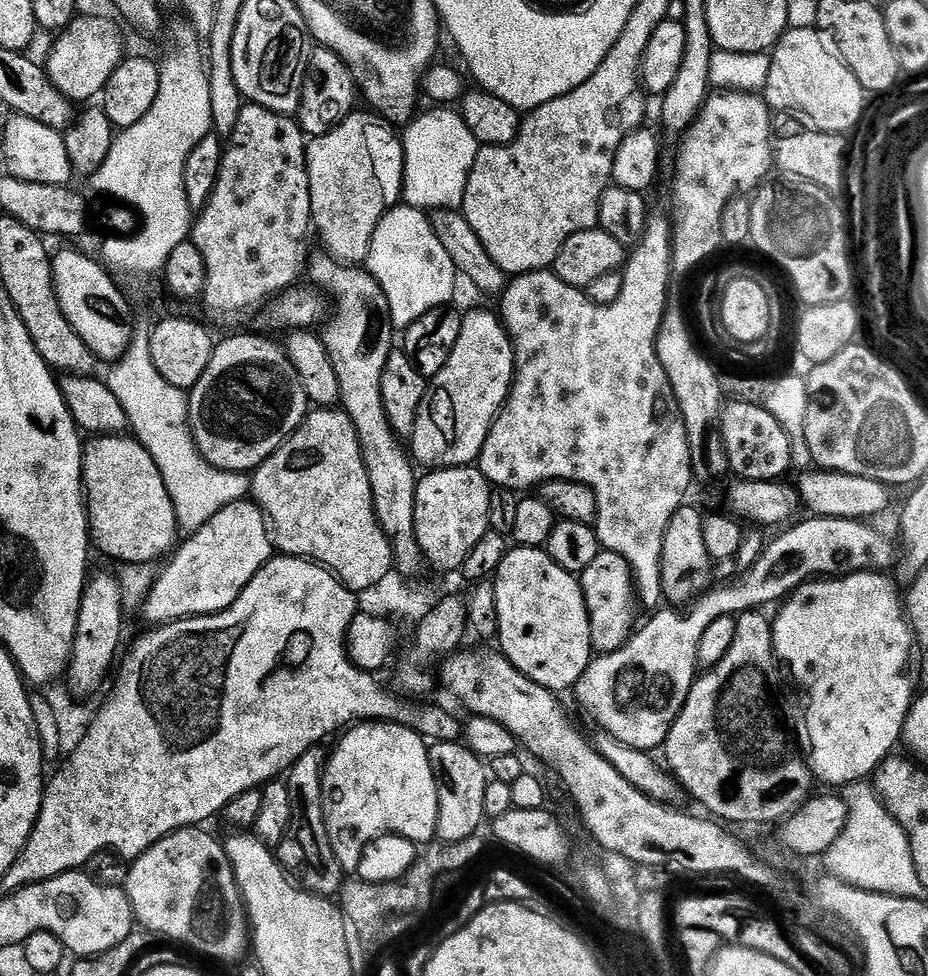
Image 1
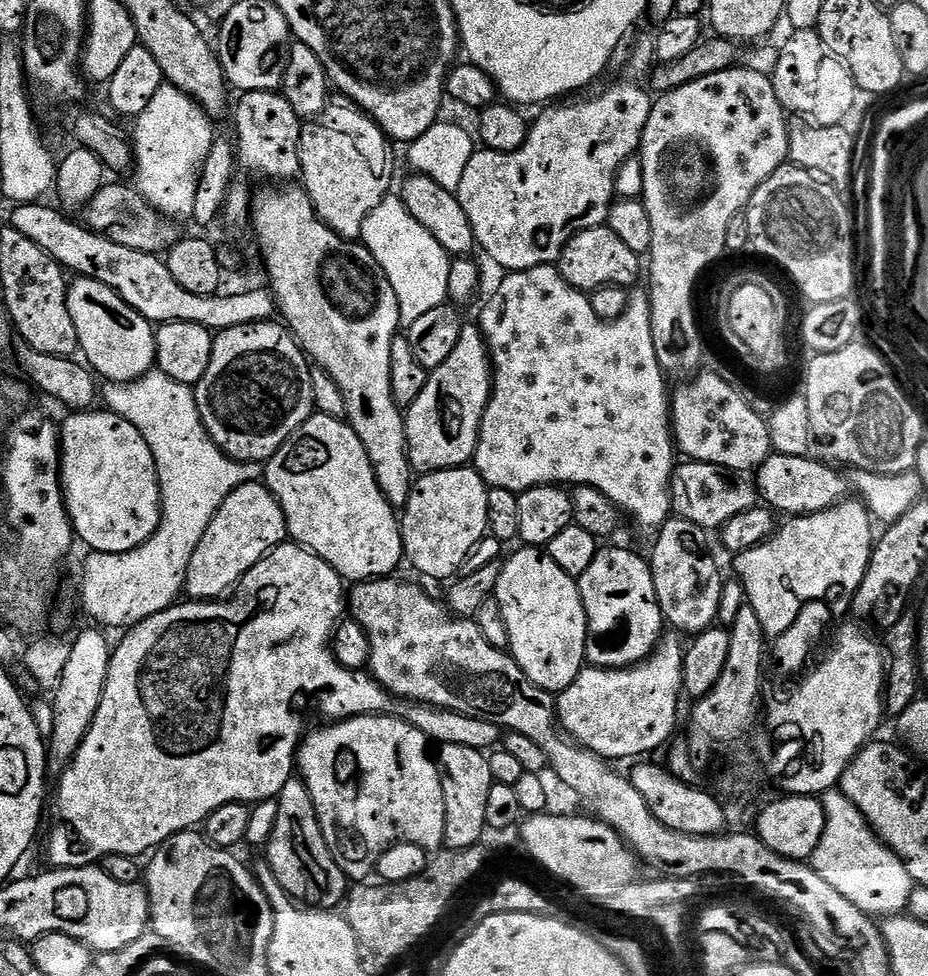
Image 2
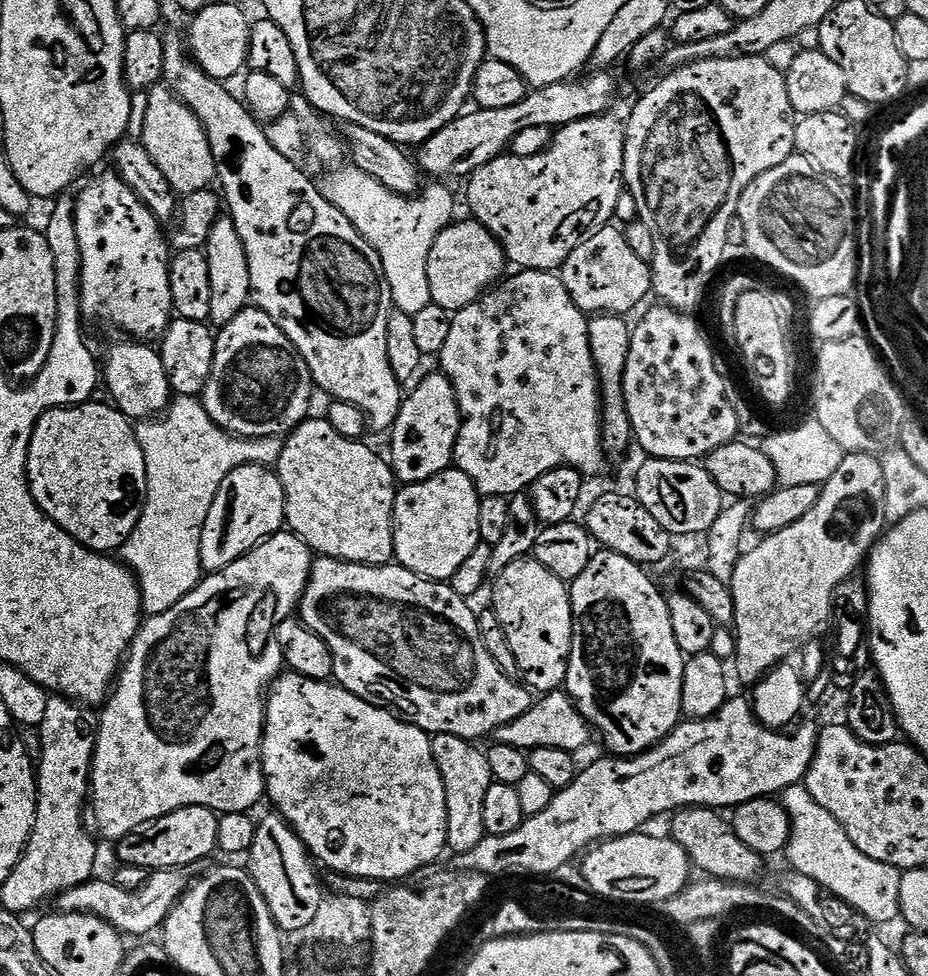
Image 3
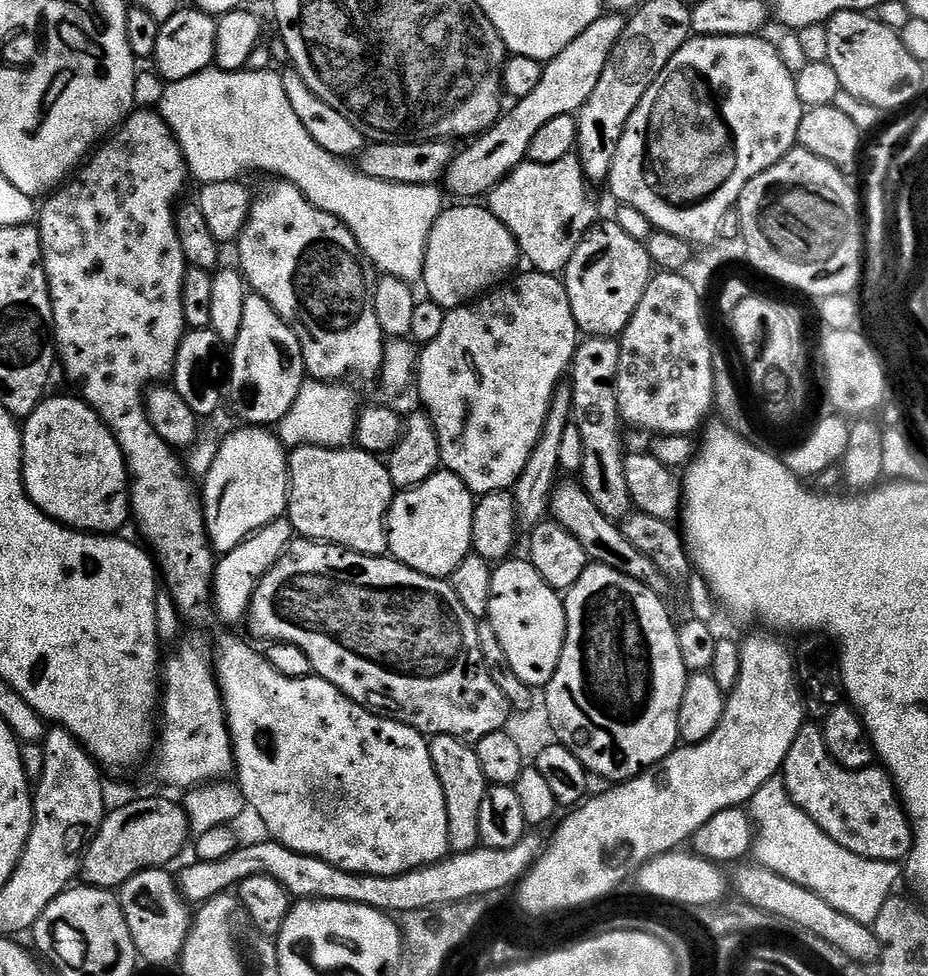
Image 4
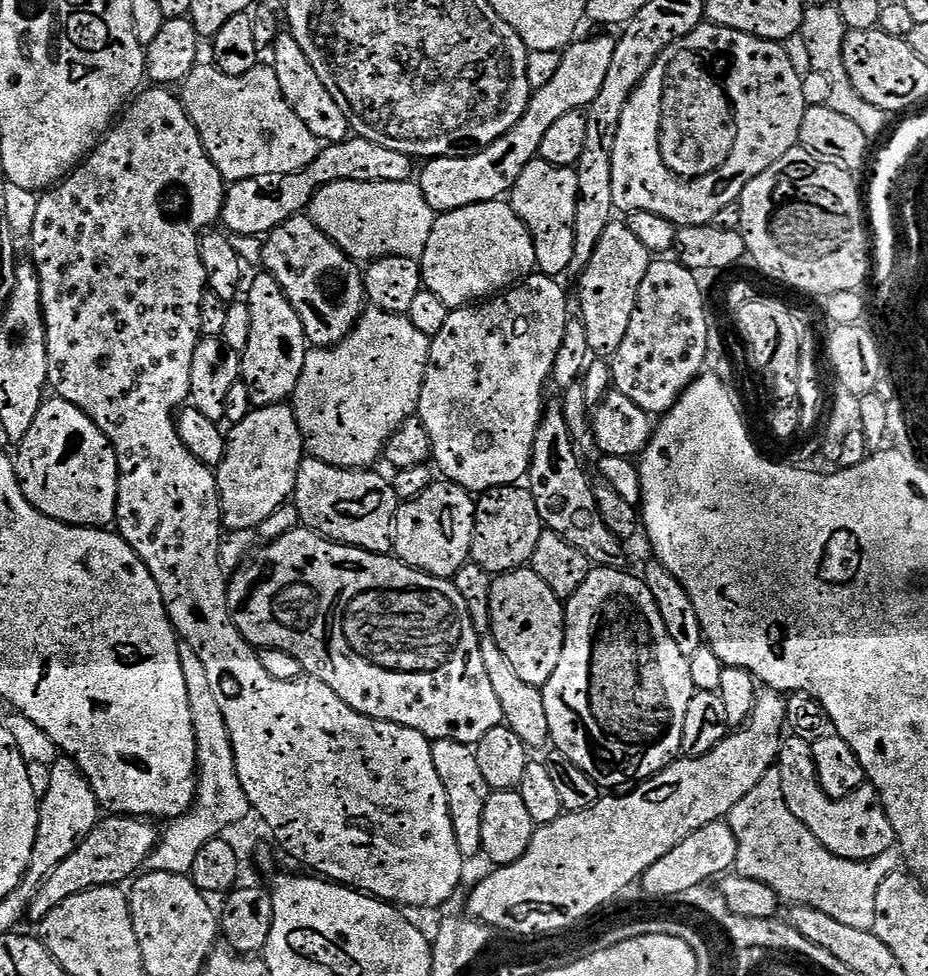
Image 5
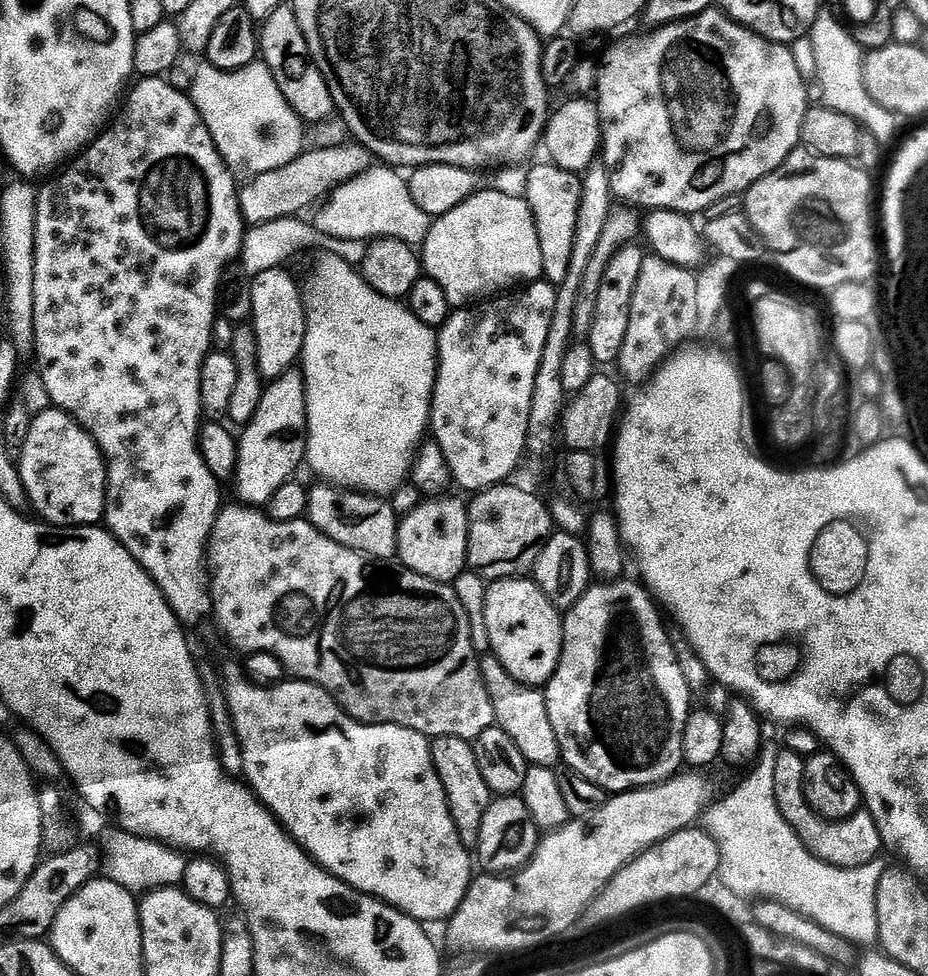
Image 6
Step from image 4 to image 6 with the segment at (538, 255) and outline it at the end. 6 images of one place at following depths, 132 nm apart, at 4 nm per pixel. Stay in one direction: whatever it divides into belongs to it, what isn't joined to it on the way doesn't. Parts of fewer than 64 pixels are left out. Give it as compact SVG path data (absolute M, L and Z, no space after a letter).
M543 163L528 172L526 199L538 230L538 242L542 246L543 279L553 286L559 286L570 270L570 258L574 250L574 234L578 226L582 180L577 173L562 170L557 164Z

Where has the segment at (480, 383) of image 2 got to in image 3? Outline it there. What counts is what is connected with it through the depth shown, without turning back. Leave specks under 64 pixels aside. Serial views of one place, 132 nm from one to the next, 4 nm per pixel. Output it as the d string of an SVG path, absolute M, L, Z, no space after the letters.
M436 370L412 393L403 397L400 413L392 423L392 456L390 467L399 483L417 484L434 478L439 472L453 467L456 454L456 440L460 436L460 407L456 392L443 371Z

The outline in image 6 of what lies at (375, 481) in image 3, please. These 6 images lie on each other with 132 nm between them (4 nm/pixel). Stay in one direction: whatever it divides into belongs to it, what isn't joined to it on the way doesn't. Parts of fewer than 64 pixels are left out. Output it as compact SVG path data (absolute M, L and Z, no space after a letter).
M319 486L308 493L307 519L326 538L359 552L365 558L376 562L388 562L398 552L398 517L391 503L378 496L369 496L361 492L341 490L335 486Z

